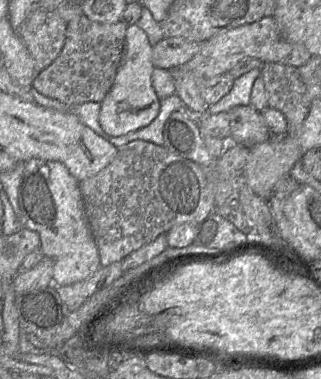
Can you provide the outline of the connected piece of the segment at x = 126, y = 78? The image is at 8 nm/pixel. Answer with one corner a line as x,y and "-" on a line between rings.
136,24
127,27
124,50
113,85
101,102
99,123
112,137
119,137
148,126
160,111
160,100
152,86
152,46

